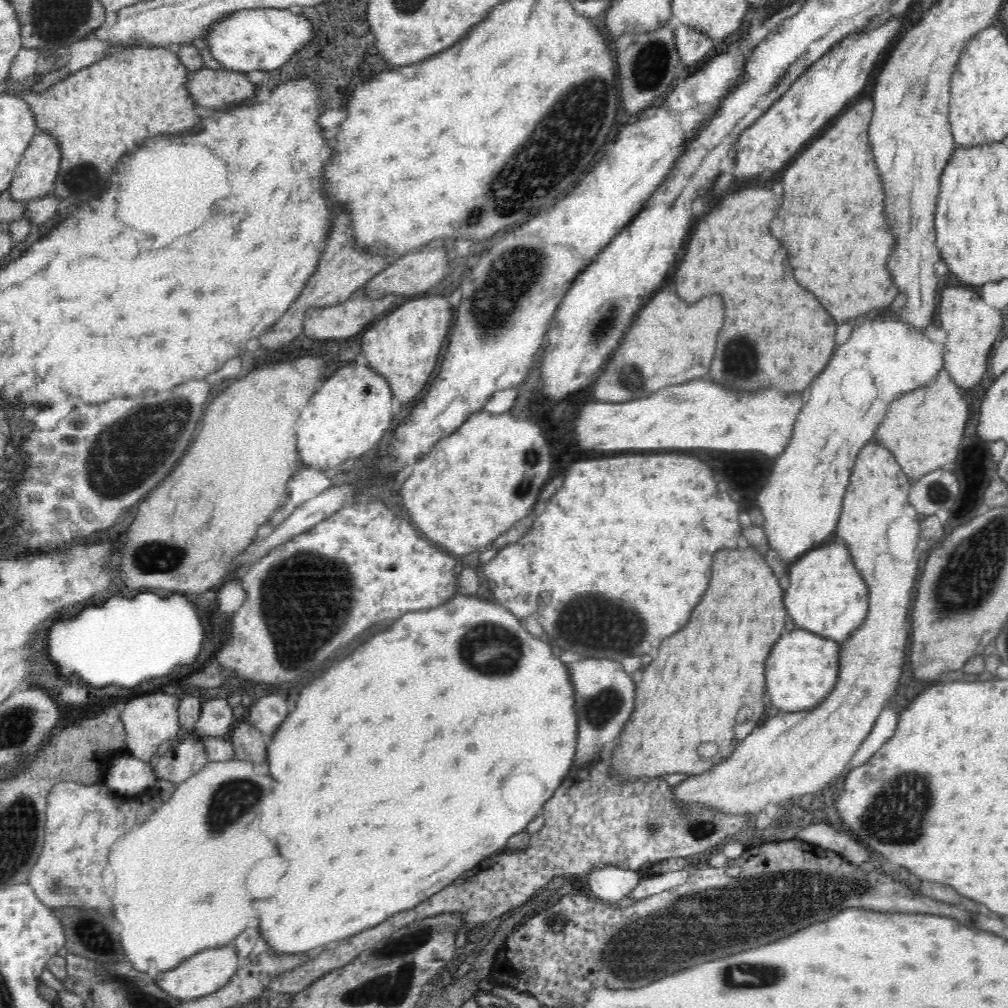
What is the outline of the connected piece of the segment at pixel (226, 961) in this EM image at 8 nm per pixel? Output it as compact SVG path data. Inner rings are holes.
M232 942L222 946L222 948L210 948L204 950L192 958L188 958L186 962L182 962L178 968L170 970L170 972L162 972L158 974L154 980L158 986L162 986L162 990L166 990L170 996L181 1000L190 1000L212 994L216 990L220 990L226 986L227 982L237 970L240 968L241 961L237 957L236 946Z

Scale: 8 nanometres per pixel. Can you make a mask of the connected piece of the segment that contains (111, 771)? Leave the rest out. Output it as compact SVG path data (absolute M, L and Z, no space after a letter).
M125 752L116 754L106 771L102 782L110 791L121 793L123 796L141 793L158 780L149 763Z

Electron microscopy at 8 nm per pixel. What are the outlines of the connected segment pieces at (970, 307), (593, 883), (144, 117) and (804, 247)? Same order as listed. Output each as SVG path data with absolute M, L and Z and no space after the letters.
M946 286L942 290L942 300L938 304L938 318L947 333L944 344L944 365L954 384L972 388L980 382L988 366L990 344L994 346L1002 330L1000 310L988 306L970 286Z
M614 865L594 869L587 875L588 886L590 886L590 890L594 892L596 898L613 907L616 907L616 904L624 896L630 894L633 886L642 876L638 871L626 870Z
M138 47L78 69L42 94L24 93L22 97L34 113L37 130L53 134L60 142L60 168L52 195L84 202L88 172L106 180L112 166L146 138L184 132L198 124L200 118L194 114L197 103L186 88L189 74L175 49Z
M870 98L854 102L852 108L848 106L842 116L784 170L784 202L770 226L770 234L784 242L782 246L792 256L790 264L798 284L810 290L838 324L850 324L854 318L862 320L870 310L888 310L898 297L890 269L886 269L886 260L894 254L895 244L894 234L886 230L886 192L882 190L882 180L878 178L878 168L874 166L874 154L870 154L868 140L872 110L874 104Z

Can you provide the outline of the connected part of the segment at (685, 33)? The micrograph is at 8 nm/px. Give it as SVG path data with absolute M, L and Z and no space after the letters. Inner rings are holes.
M678 25L674 28L674 39L680 59L687 66L696 66L700 60L706 61L708 54L714 51L712 50L714 41L710 41L710 37L703 36L698 30L686 25Z

